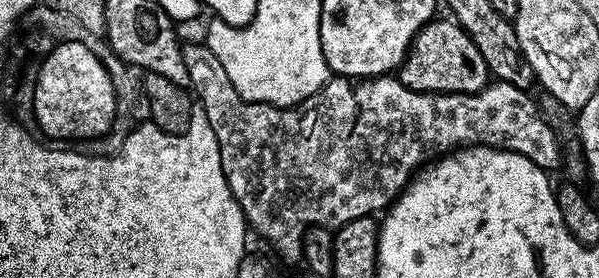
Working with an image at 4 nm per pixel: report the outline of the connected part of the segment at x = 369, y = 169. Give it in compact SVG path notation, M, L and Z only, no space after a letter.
M183 44L182 54L184 55L184 67L188 67L189 88L196 98L197 104L204 107L204 115L208 115L208 123L212 123L212 131L216 135L216 143L220 147L220 167L224 167L224 179L236 199L236 203L242 209L242 214L246 216L246 224L251 230L254 229L283 257L286 261L302 261L302 238L307 229L312 225L323 225L326 229L336 231L344 223L352 223L352 219L369 217L385 210L398 200L403 189L410 184L417 170L423 168L427 163L433 163L440 157L453 153L454 150L467 145L491 145L493 149L507 149L513 153L524 155L536 163L536 167L553 171L562 161L564 150L562 144L558 142L558 137L552 131L552 127L542 116L542 110L538 108L538 102L527 90L520 87L512 87L512 83L504 83L497 79L491 80L478 93L421 93L415 89L409 89L404 83L398 81L397 76L383 75L381 77L368 77L365 79L351 79L341 77L331 79L322 86L319 93L314 93L307 101L295 108L281 109L278 105L265 105L255 101L245 101L232 87L232 79L228 79L224 71L224 63L212 55L212 51L207 49L205 44L198 45Z

